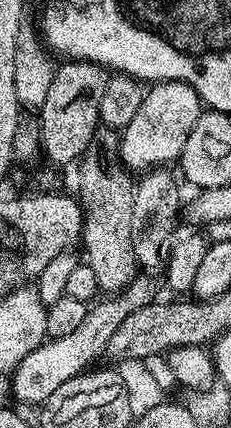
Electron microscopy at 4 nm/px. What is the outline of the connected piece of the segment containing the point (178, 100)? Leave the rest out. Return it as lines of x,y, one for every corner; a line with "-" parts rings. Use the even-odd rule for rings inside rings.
165,77
150,87
144,92
135,117
131,118
119,135
120,162
133,173
147,172
154,165
169,165
172,159
173,162
180,160
183,145
203,110
200,93
180,77

